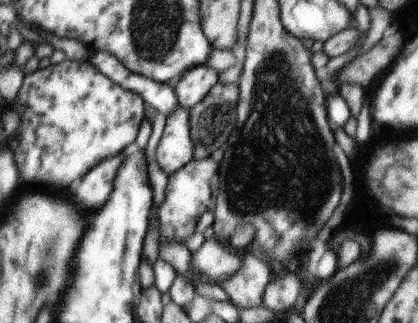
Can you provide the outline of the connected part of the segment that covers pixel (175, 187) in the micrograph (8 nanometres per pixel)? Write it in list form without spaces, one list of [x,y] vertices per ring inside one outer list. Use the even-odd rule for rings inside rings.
[[[212,158],[202,160],[190,160],[186,168],[180,168],[178,172],[168,176],[168,184],[164,190],[164,202],[158,208],[158,222],[160,222],[160,243],[176,241],[184,243],[186,238],[195,232],[195,226],[200,215],[206,211],[206,204],[210,200],[210,184],[206,180],[212,180],[216,174],[216,162]]]

